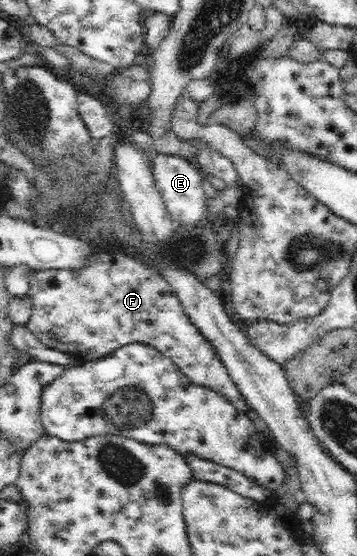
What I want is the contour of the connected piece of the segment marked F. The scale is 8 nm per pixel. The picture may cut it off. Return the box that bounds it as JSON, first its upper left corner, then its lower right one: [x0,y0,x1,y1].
[26,249,249,413]

